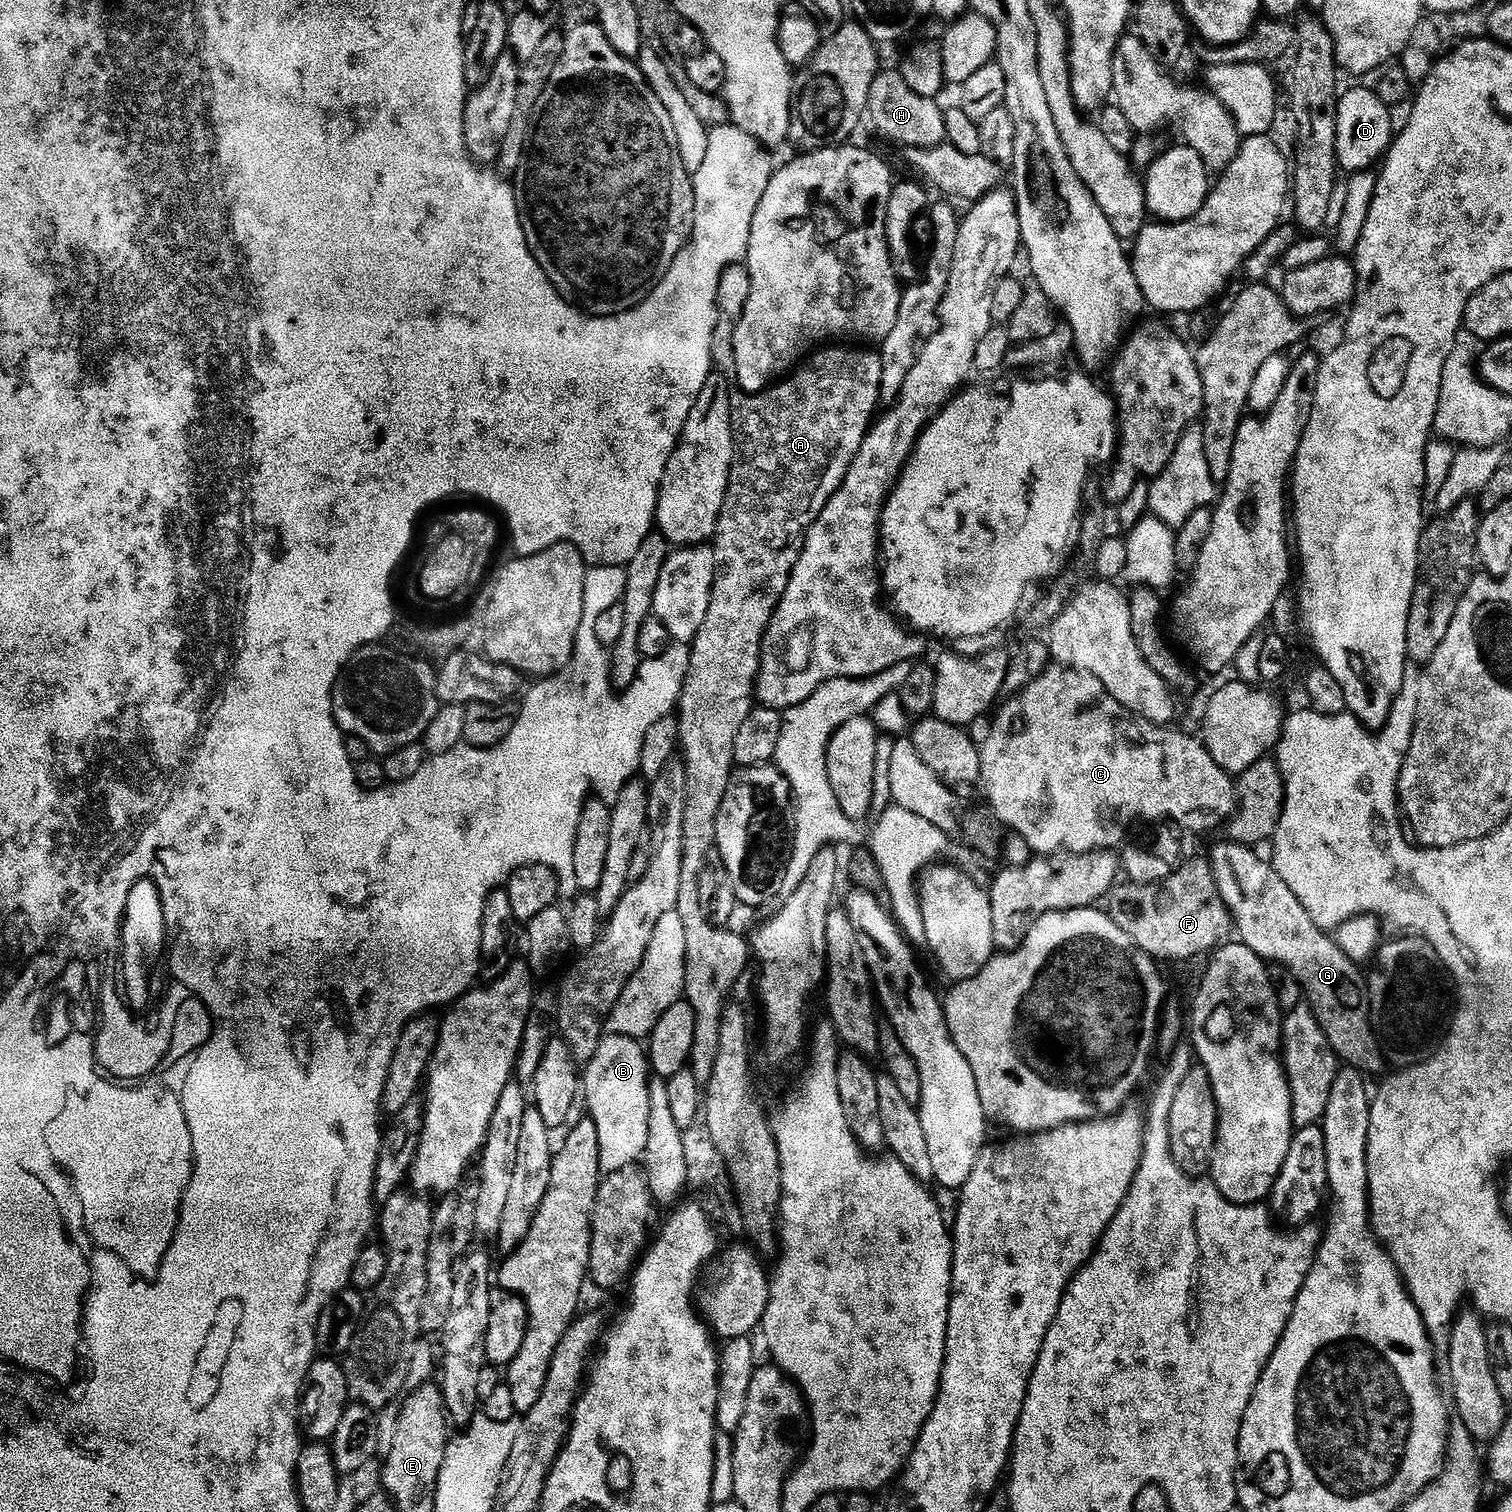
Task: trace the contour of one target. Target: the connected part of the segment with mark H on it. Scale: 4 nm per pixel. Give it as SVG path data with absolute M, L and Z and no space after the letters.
M881 70L876 73L868 95L867 115L872 115L872 124L888 140L897 140L910 148L937 148L947 141L946 122L943 107L936 100L922 98L922 94L914 94L910 86L902 78L898 70Z

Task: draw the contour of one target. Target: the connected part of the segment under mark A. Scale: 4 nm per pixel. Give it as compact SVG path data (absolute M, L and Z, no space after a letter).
M856 346L825 348L828 348L825 352L817 351L809 355L791 375L775 386L763 392L741 395L735 401L732 432L736 435L736 458L728 479L726 498L722 502L716 535L710 541L716 563L710 610L706 610L702 630L698 630L695 640L691 641L690 670L686 674L678 705L678 748L681 753L684 751L682 763L686 770L686 819L682 821L682 884L674 910L682 918L684 927L682 992L696 1019L690 1071L702 1086L707 1085L714 1070L714 1058L718 1058L718 1034L722 1027L724 1006L731 997L728 995L736 979L747 970L748 960L750 964L749 941L745 937L743 940L735 936L727 927L716 927L707 921L698 898L699 875L702 874L708 852L716 847L718 810L732 780L734 737L754 707L760 644L764 641L764 631L768 629L772 611L778 606L782 594L786 594L786 586L804 548L804 538L809 528L818 514L822 514L826 502L830 502L830 498L840 489L848 467L852 465L864 435L877 415L876 404L881 401L882 362L879 351L859 352Z

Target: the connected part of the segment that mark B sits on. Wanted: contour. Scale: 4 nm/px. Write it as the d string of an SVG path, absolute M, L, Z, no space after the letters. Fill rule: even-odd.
M605 1035L596 1048L592 1060L587 1061L582 1072L582 1100L588 1103L587 1115L598 1126L598 1150L600 1151L600 1171L607 1174L617 1172L637 1163L646 1150L646 1134L650 1122L650 1061L645 1045L635 1036Z

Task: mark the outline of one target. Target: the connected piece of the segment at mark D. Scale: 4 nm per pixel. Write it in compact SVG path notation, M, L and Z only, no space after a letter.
M1352 88L1348 93L1339 97L1336 105L1336 162L1348 174L1367 172L1376 164L1381 163L1382 157L1391 148L1394 139L1392 116L1389 105L1382 102L1382 98L1375 90L1369 88Z

